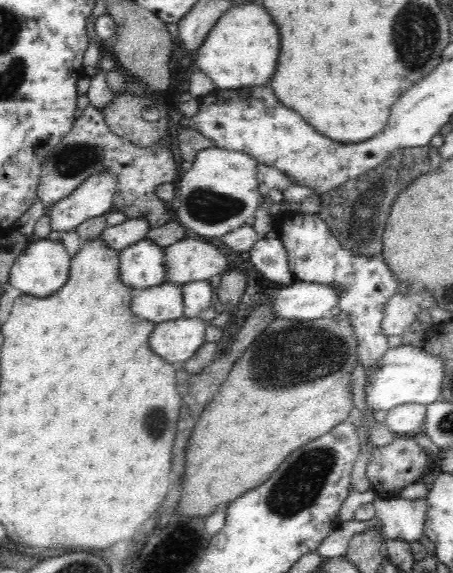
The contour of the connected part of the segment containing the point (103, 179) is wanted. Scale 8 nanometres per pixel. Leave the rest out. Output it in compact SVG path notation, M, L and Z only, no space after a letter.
M110 170L91 175L68 197L49 207L52 231L75 229L90 217L112 211L116 190L118 181L114 174L110 174Z

